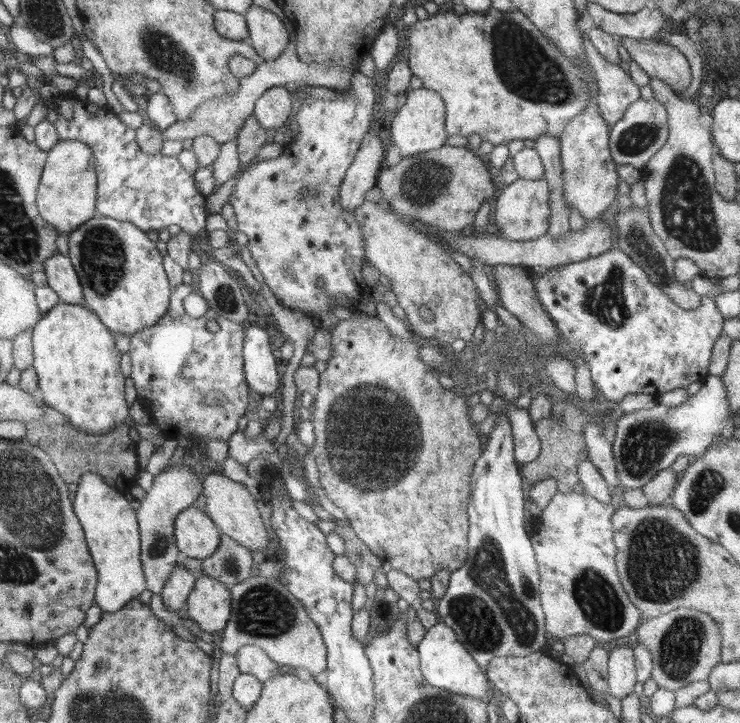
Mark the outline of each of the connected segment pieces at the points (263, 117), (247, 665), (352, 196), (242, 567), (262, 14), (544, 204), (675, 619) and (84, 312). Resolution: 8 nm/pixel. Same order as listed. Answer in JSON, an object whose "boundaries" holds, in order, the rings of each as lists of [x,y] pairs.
{"boundaries":[[[[274,86],[262,94],[255,103],[253,113],[258,122],[265,128],[287,126],[292,112],[292,95],[283,86]]],[[[245,644],[237,650],[234,656],[237,658],[241,673],[259,676],[259,681],[262,683],[266,682],[267,678],[274,678],[281,672],[280,665],[258,646]]],[[[369,131],[364,135],[358,152],[345,172],[339,199],[343,210],[355,211],[364,201],[364,194],[377,186],[377,176],[382,170],[384,146],[378,135]]],[[[220,533],[217,549],[202,562],[202,575],[208,575],[220,583],[230,586],[251,578],[252,553],[245,546]]],[[[252,4],[244,20],[252,40],[252,48],[264,61],[274,60],[284,52],[290,42],[289,33],[276,14]]],[[[518,179],[505,186],[496,198],[494,220],[498,227],[498,235],[504,240],[530,241],[538,239],[549,230],[551,217],[551,192],[547,180]]],[[[679,608],[656,618],[649,618],[638,628],[638,642],[651,652],[653,679],[666,690],[678,690],[691,682],[707,680],[712,667],[721,662],[722,635],[715,620],[699,610]]],[[[56,253],[44,261],[44,272],[48,286],[56,291],[61,300],[47,310],[32,328],[33,369],[36,371],[44,402],[64,414],[72,426],[84,433],[106,434],[115,426],[126,423],[133,425],[125,401],[124,380],[120,370],[121,352],[116,349],[111,330],[85,304],[78,273],[68,255]]]]}

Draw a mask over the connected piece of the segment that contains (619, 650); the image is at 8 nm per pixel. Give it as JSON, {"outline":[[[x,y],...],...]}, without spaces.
{"outline":[[[621,644],[610,650],[607,662],[609,694],[622,700],[634,693],[637,682],[633,650],[627,644]]]}

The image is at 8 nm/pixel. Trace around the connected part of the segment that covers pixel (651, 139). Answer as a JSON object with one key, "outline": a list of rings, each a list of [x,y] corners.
{"outline":[[[654,98],[630,104],[624,116],[609,128],[609,149],[617,164],[641,169],[664,146],[669,135],[667,110]]]}

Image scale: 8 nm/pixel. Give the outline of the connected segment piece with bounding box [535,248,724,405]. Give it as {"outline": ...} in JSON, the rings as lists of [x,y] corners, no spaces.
{"outline":[[[619,248],[610,249],[608,252],[583,260],[582,262],[570,262],[565,265],[559,265],[548,270],[541,270],[540,279],[535,284],[535,289],[540,299],[541,305],[551,314],[551,319],[555,322],[557,328],[562,332],[562,336],[568,340],[574,352],[580,355],[587,363],[590,369],[591,379],[595,384],[596,391],[604,396],[605,404],[616,405],[627,394],[651,394],[659,397],[661,394],[676,390],[677,388],[686,388],[692,382],[702,382],[708,375],[708,365],[711,361],[711,354],[714,343],[723,332],[724,318],[717,309],[715,296],[704,295],[700,299],[700,306],[696,310],[680,308],[671,298],[668,298],[664,291],[653,283],[648,275],[630,257]]]}

